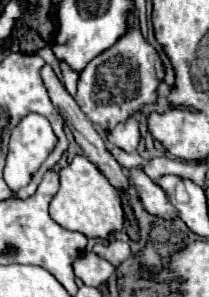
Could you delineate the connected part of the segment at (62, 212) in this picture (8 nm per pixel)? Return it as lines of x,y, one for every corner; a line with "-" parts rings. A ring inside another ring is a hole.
75,156
69,162
69,166
65,166
59,172
59,176
61,176
61,188
49,206
49,214
59,226
71,232
81,232
83,236
97,240
107,240
111,234
123,228
121,196
97,170
93,162
89,162
85,156

